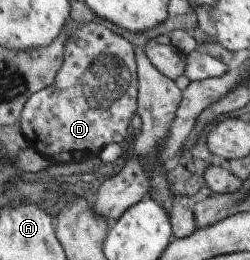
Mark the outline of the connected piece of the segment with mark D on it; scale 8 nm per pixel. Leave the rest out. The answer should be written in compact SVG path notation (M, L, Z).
M102 21L81 24L65 43L64 62L53 83L29 97L21 112L17 124L28 147L56 164L69 164L98 156L109 143L123 143L131 117L137 111L137 80L133 45Z

